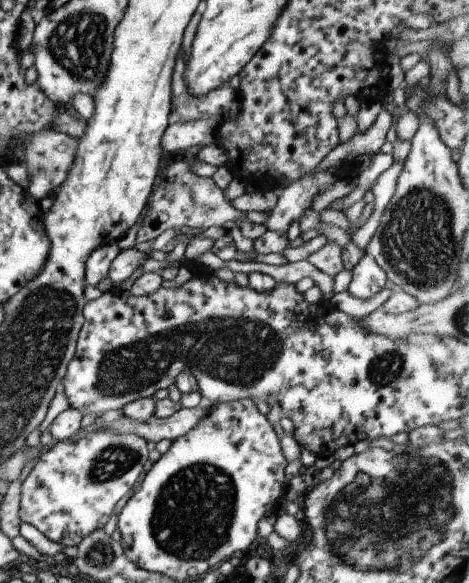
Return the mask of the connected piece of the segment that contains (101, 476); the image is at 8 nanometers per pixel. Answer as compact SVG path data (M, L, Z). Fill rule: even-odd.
M108 429L108 432L106 432L106 430L104 430L104 432L102 432L102 430L100 430L100 432L90 432L88 436L84 436L84 438L78 440L78 442L58 442L58 444L54 444L48 452L42 452L42 454L40 454L38 462L22 483L19 510L21 522L32 524L32 526L38 528L38 530L52 542L58 542L58 544L64 544L64 546L78 546L88 534L92 534L95 530L102 530L104 528L104 525L108 522L113 513L114 506L118 504L118 500L122 500L122 498L128 494L130 488L136 484L136 480L140 478L144 464L148 460L148 452L148 442L146 442L144 438L140 438L140 436L136 436L136 434L116 434L116 432L112 432L112 429Z

